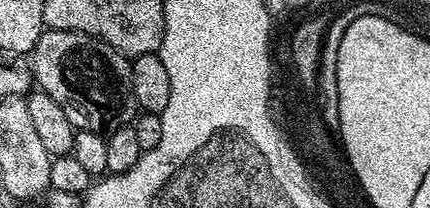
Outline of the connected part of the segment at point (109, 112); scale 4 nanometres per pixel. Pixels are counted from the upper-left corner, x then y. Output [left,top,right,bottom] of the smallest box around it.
[28,29,139,135]

